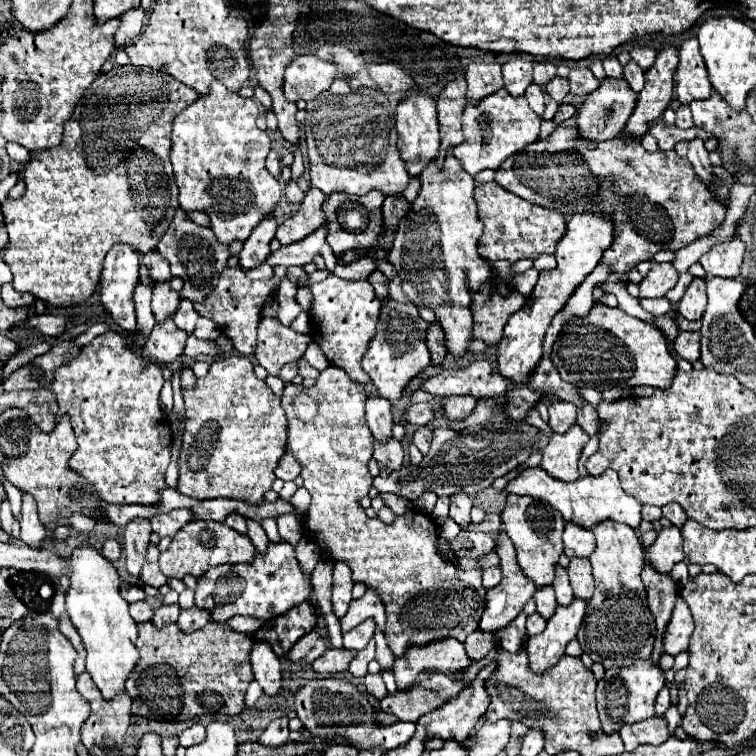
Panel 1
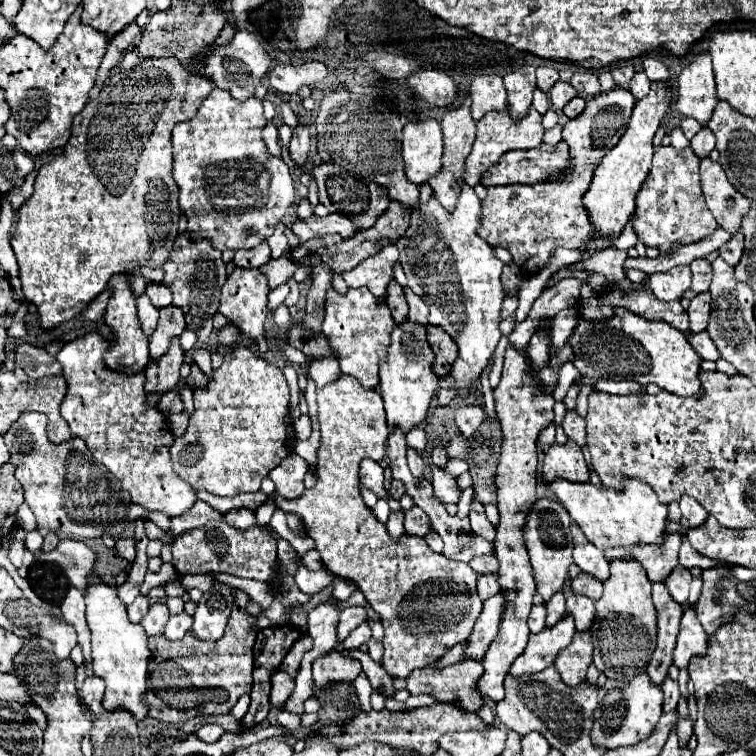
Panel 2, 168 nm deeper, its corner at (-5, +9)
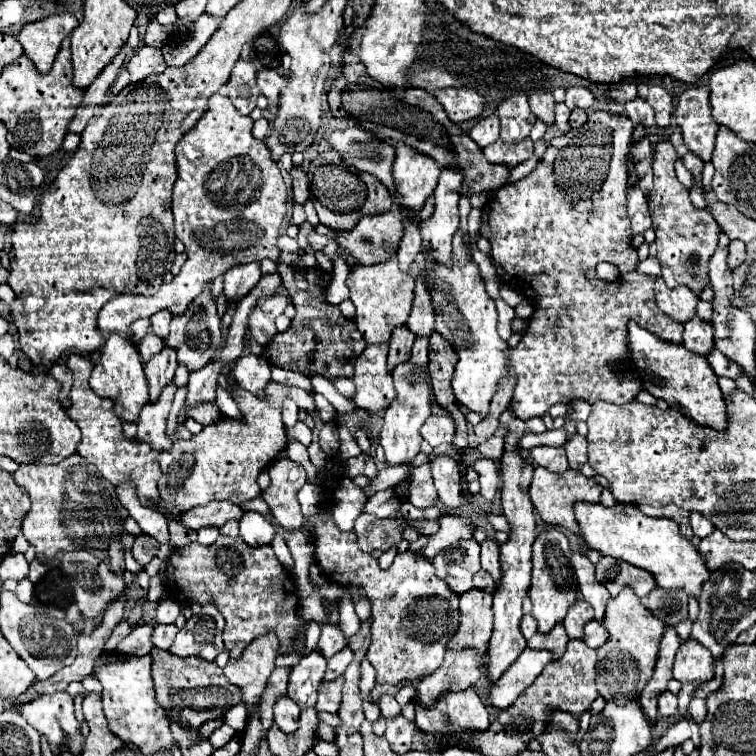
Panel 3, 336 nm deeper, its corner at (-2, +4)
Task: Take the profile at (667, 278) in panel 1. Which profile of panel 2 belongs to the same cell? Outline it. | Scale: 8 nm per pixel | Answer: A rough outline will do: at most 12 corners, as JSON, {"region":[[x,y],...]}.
{"region":[[690,267],[650,275],[660,301],[680,299],[690,289]]}

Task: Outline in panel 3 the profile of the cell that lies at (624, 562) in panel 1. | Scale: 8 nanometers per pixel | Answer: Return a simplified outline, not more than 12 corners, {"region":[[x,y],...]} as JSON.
{"region":[[633,590],[609,600],[597,690],[627,704],[651,680],[665,622]]}

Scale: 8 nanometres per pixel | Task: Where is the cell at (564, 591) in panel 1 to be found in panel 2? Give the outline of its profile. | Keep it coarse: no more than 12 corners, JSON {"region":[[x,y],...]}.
{"region":[[566,579],[562,593],[566,607],[574,615],[576,629],[590,629],[596,609],[594,601],[572,591]]}

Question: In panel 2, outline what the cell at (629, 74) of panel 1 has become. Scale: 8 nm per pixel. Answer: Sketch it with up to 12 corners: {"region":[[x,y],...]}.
{"region":[[644,71],[632,77],[628,89],[636,99],[648,95],[650,79]]}

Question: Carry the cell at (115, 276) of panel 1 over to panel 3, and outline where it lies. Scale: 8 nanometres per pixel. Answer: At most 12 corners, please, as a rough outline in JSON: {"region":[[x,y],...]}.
{"region":[[111,334],[91,390],[137,422],[147,380],[137,346]]}

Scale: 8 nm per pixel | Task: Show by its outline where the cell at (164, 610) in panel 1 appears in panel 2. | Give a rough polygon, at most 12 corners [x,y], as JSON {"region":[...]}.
{"region":[[154,603],[140,621],[148,635],[162,635],[170,619],[166,603]]}

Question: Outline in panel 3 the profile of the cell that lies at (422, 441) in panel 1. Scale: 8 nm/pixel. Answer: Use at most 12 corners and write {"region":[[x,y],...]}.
{"region":[[439,456],[431,468],[441,502],[461,514],[457,460]]}

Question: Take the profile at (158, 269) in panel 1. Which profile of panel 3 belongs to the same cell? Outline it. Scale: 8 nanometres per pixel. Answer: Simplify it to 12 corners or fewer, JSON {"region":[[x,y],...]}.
{"region":[[161,310],[151,316],[153,332],[161,340],[169,334],[171,314]]}

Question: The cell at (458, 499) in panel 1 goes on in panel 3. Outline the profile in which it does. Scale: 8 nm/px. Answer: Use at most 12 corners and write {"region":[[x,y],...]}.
{"region":[[495,540],[481,544],[481,568],[501,580],[499,546]]}

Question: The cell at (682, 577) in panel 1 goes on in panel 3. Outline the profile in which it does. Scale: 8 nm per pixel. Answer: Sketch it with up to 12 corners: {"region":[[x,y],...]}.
{"region":[[655,588],[641,602],[671,628],[687,620],[687,598]]}

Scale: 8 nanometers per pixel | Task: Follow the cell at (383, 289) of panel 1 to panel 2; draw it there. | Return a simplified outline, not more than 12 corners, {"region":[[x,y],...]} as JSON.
{"region":[[388,283],[386,303],[396,323],[408,315],[402,287]]}

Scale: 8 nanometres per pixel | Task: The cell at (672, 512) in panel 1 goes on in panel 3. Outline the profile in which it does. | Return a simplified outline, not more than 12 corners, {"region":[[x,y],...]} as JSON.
{"region":[[691,514],[695,536],[705,538],[715,528],[703,514]]}

